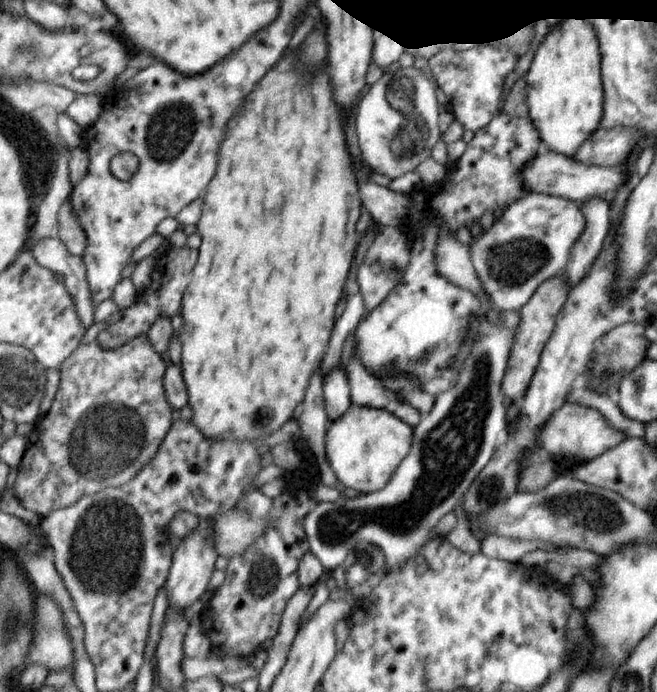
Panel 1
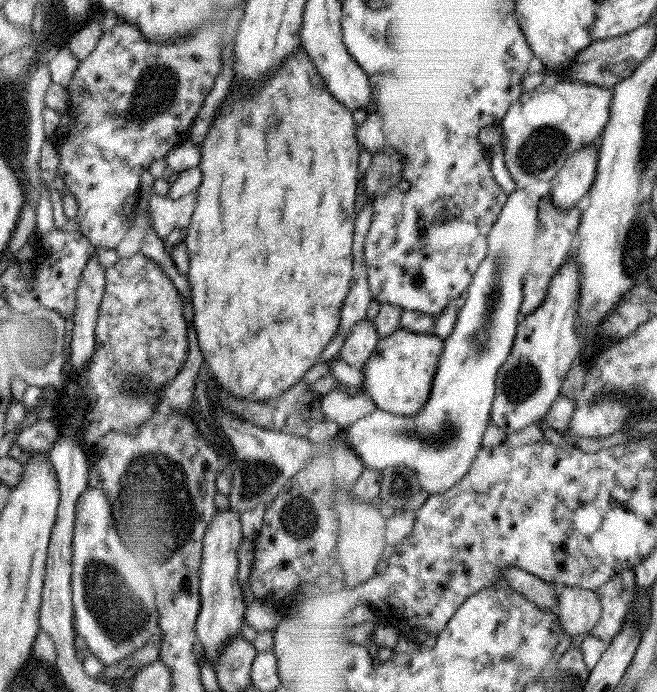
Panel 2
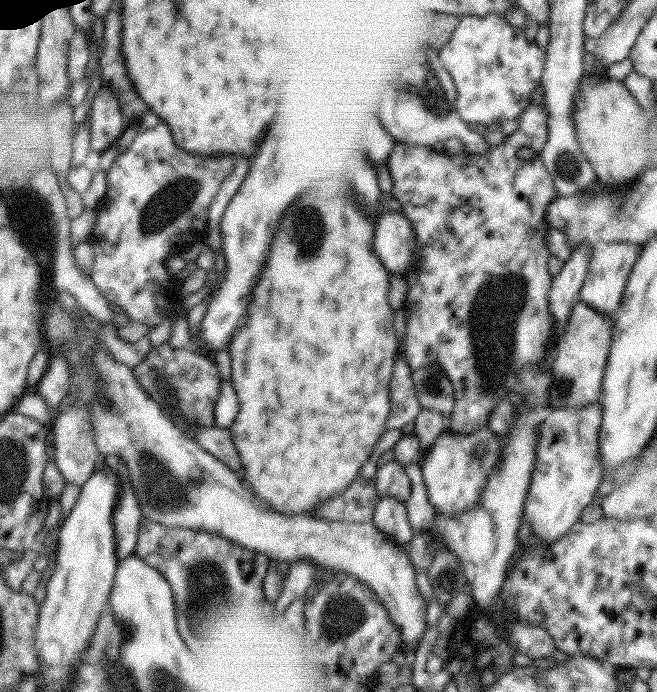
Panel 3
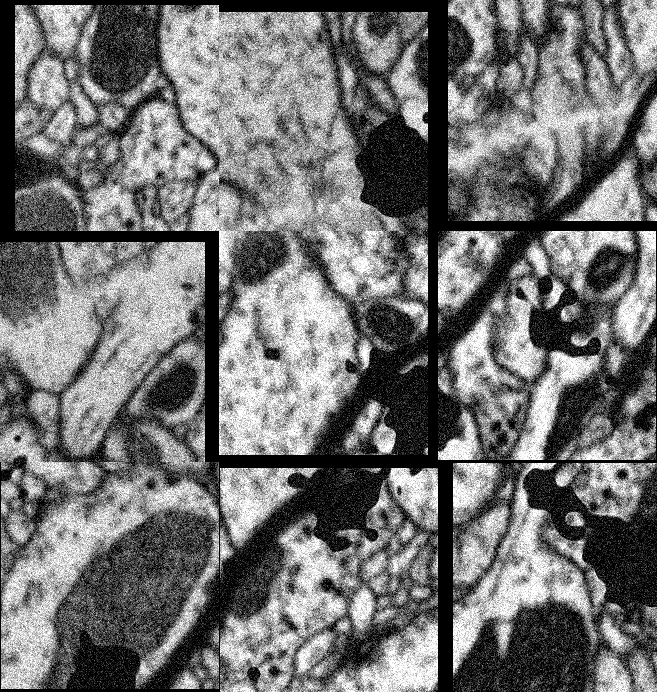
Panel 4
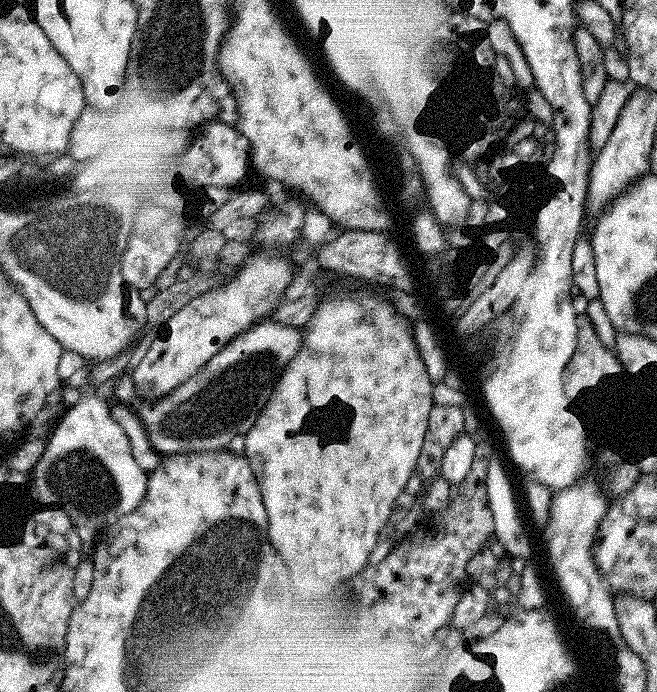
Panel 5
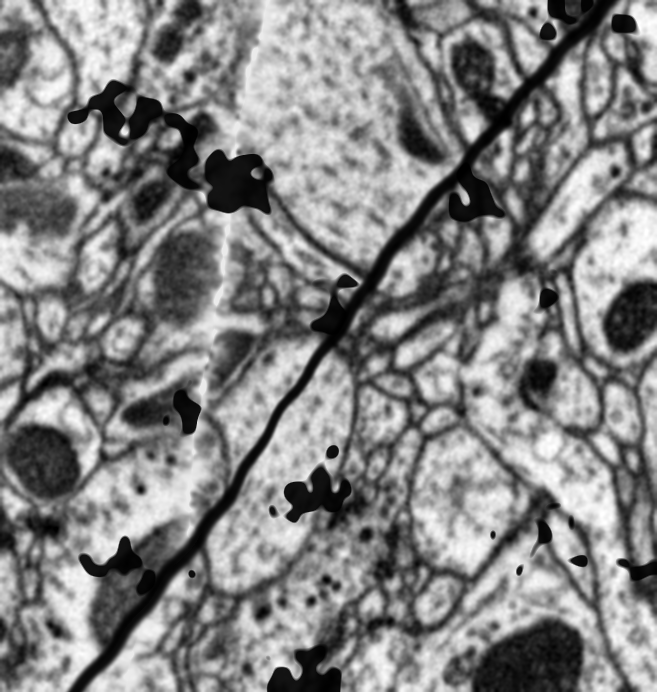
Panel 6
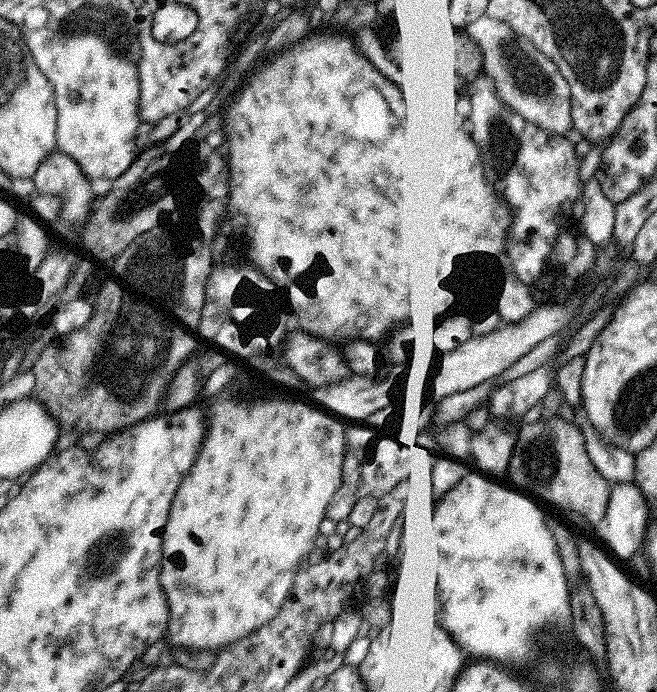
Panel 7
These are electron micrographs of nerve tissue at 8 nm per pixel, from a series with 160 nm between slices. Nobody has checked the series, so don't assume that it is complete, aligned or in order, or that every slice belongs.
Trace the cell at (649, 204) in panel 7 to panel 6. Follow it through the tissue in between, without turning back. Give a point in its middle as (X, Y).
(632, 106)

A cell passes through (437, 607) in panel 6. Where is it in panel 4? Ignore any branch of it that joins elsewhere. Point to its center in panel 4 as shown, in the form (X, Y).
(465, 558)

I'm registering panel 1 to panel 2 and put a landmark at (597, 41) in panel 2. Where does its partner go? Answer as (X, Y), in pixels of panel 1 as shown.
(611, 155)

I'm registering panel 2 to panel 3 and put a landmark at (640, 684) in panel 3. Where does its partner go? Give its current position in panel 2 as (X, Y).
(593, 603)

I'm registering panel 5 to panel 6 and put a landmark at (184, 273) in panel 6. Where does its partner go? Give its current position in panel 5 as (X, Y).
(213, 282)

